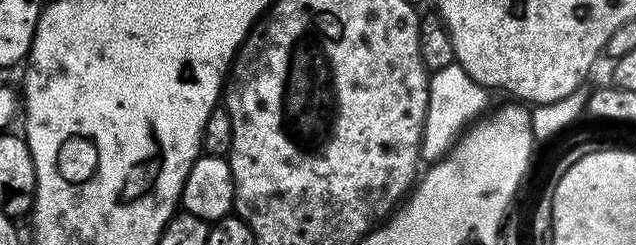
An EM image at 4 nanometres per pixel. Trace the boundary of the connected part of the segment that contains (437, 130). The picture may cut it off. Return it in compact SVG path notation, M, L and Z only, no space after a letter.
M458 65L431 72L428 81L428 116L424 122L423 158L432 159L428 161L443 159L461 134L489 110L488 95L489 92L474 82Z

